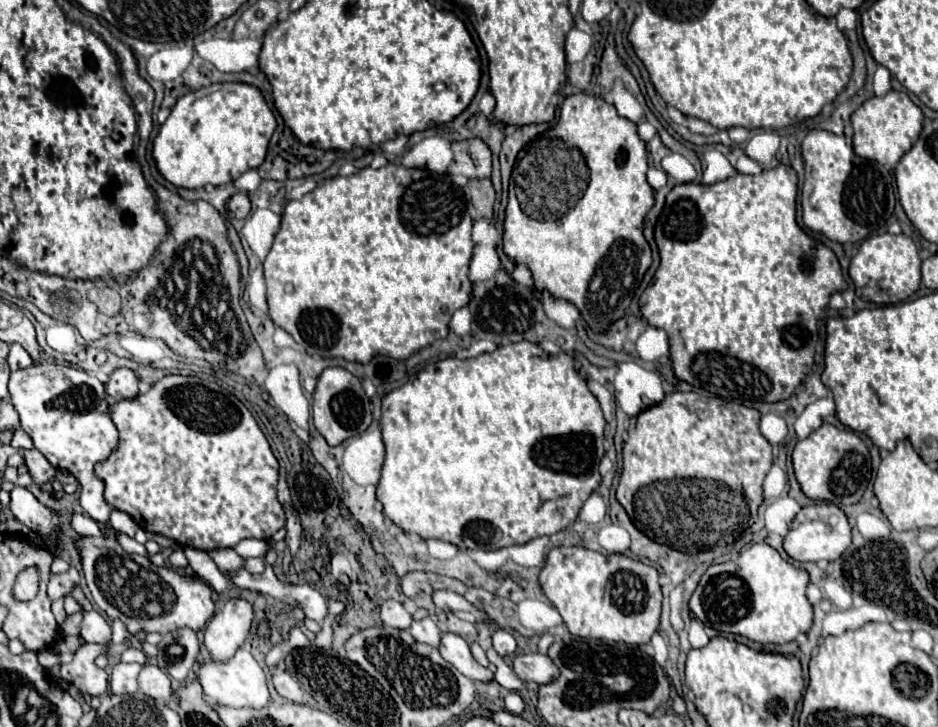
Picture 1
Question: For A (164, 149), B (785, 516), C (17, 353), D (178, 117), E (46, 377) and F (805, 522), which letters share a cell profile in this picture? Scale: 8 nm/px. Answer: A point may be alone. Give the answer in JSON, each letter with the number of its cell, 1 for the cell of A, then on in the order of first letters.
{"A":1,"B":2,"C":3,"D":1,"E":4,"F":5}

